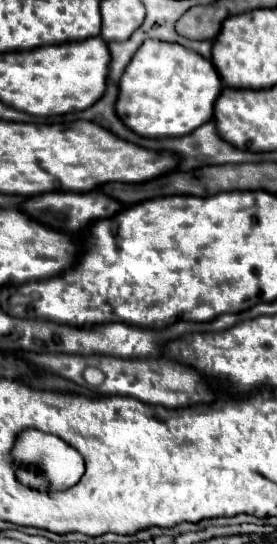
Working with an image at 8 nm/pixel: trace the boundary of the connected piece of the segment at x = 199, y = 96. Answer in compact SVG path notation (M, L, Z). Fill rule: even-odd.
M144 41L118 83L116 115L128 129L142 137L182 137L212 119L214 101L220 91L220 77L216 77L216 69L208 65L208 59L182 45Z

